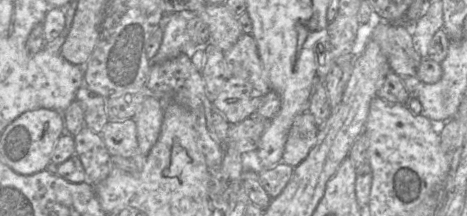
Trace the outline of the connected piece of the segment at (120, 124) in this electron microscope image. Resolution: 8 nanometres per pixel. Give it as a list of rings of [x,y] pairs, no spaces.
[[[133,118],[108,120],[100,135],[111,156],[133,158],[138,153],[137,128]]]

